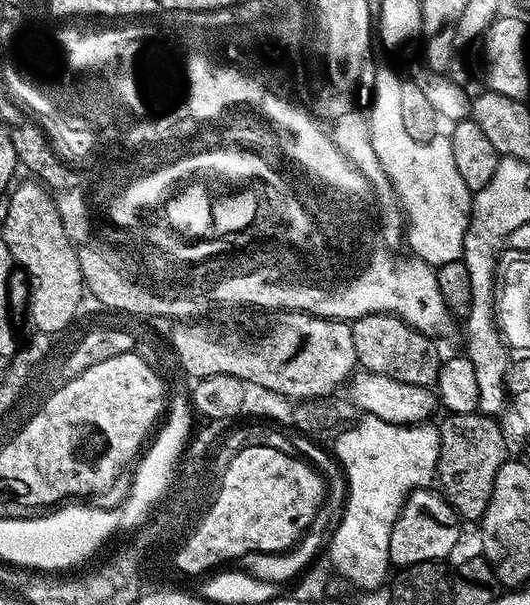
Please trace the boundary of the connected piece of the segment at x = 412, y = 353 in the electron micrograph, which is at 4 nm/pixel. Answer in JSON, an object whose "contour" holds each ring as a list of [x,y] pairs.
{"contour":[[[394,314],[360,316],[350,322],[350,327],[361,369],[380,376],[392,376],[392,380],[400,380],[400,384],[433,387],[437,383],[444,358],[438,355],[433,337],[420,333]]]}

